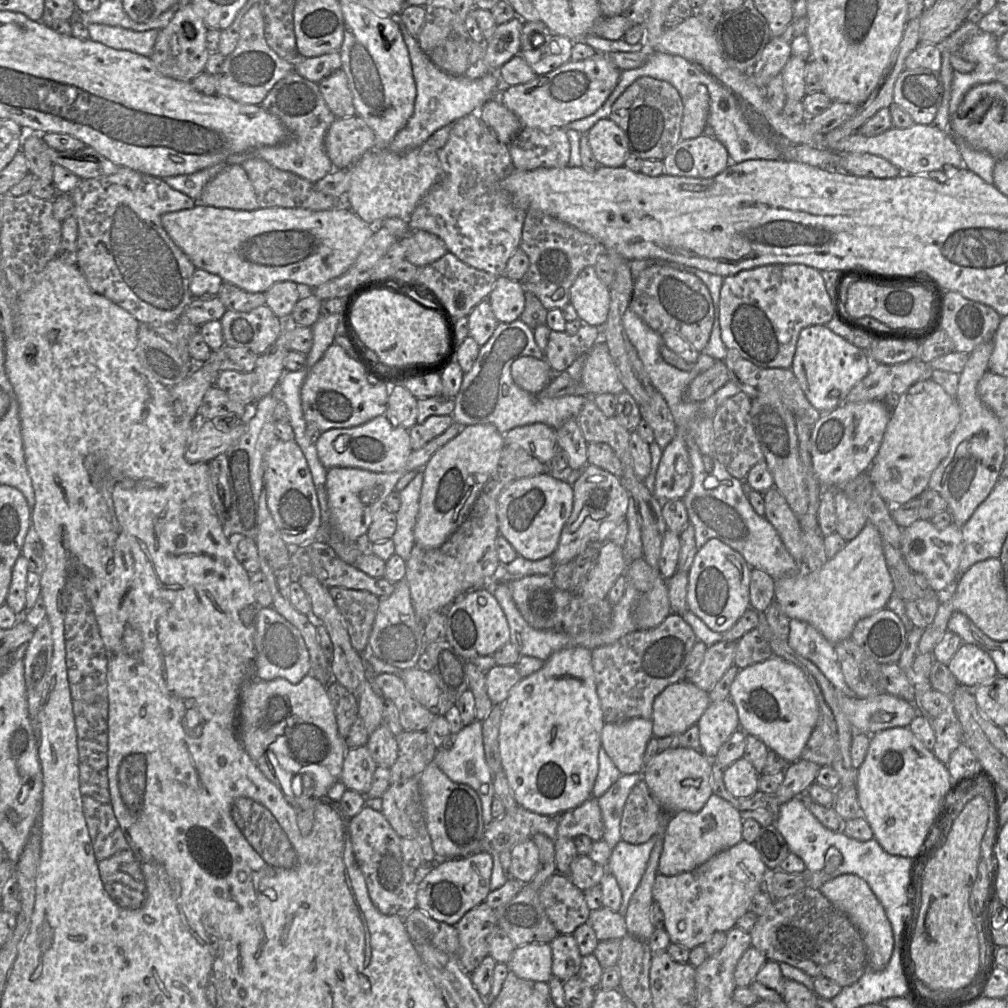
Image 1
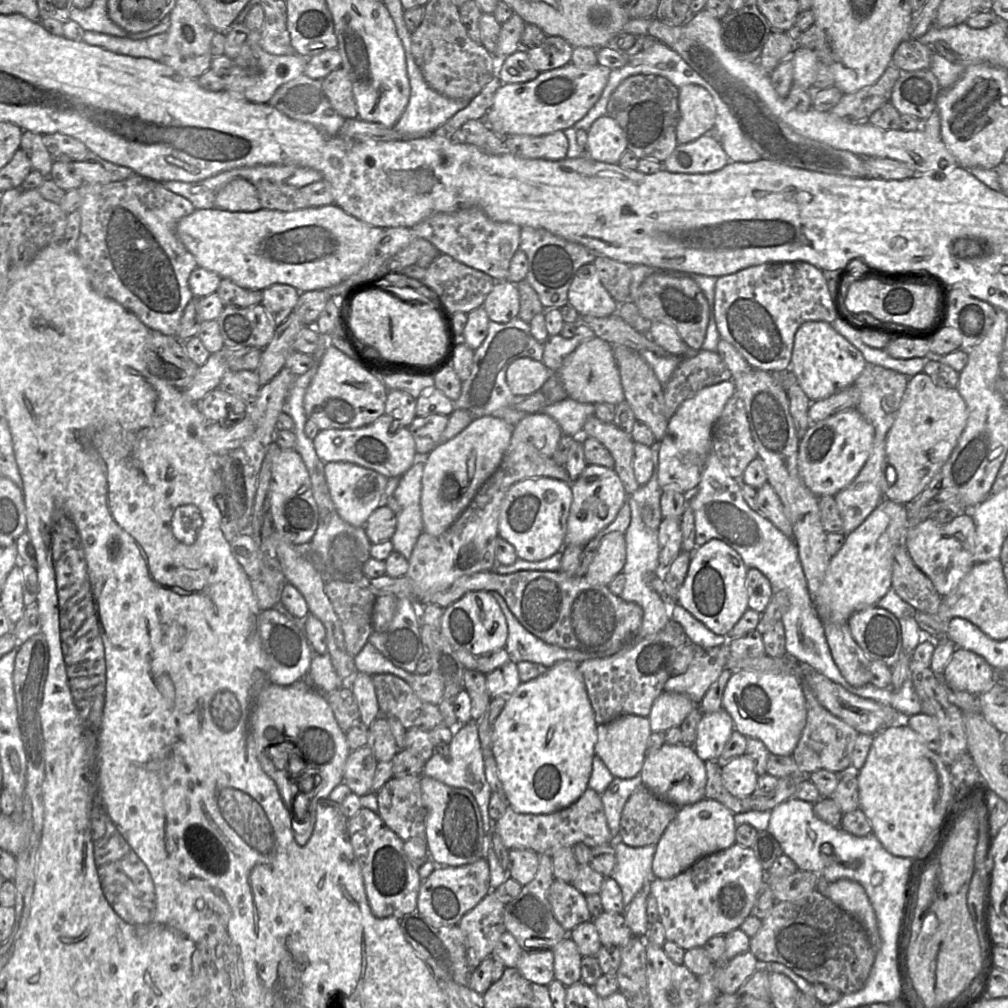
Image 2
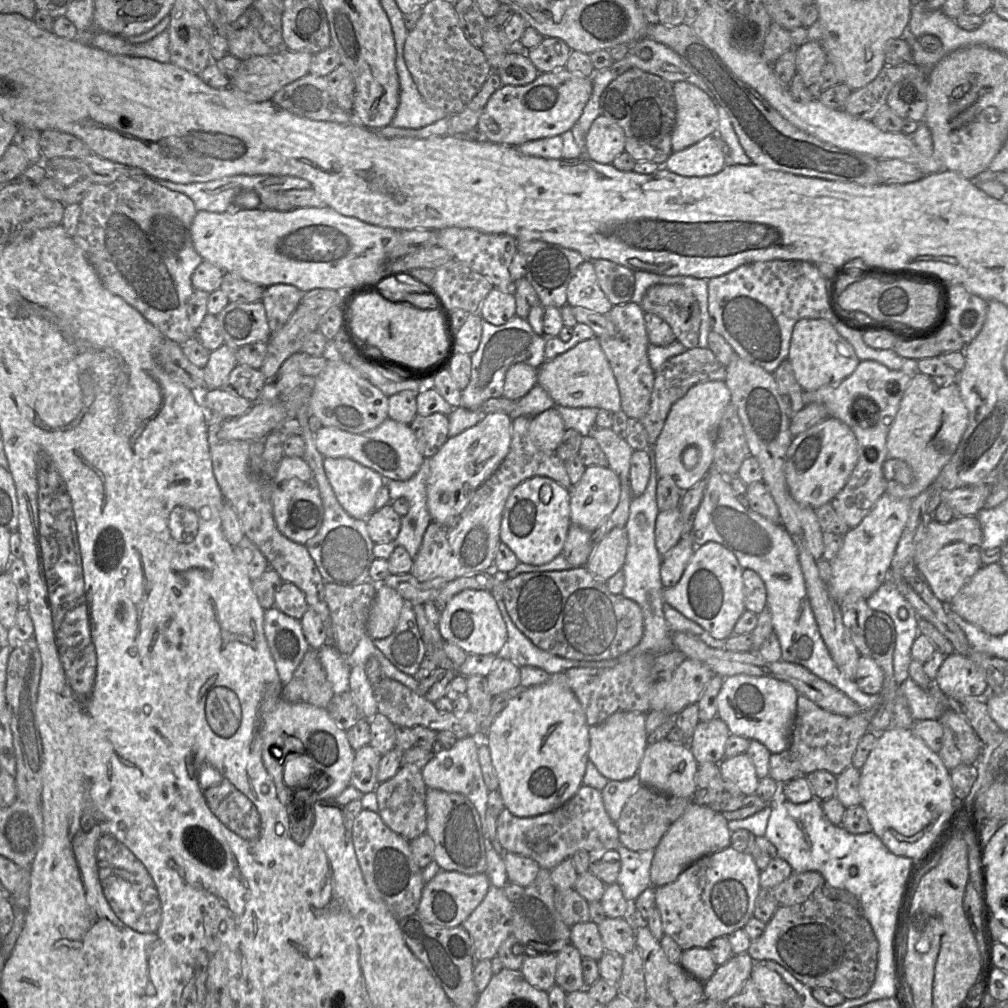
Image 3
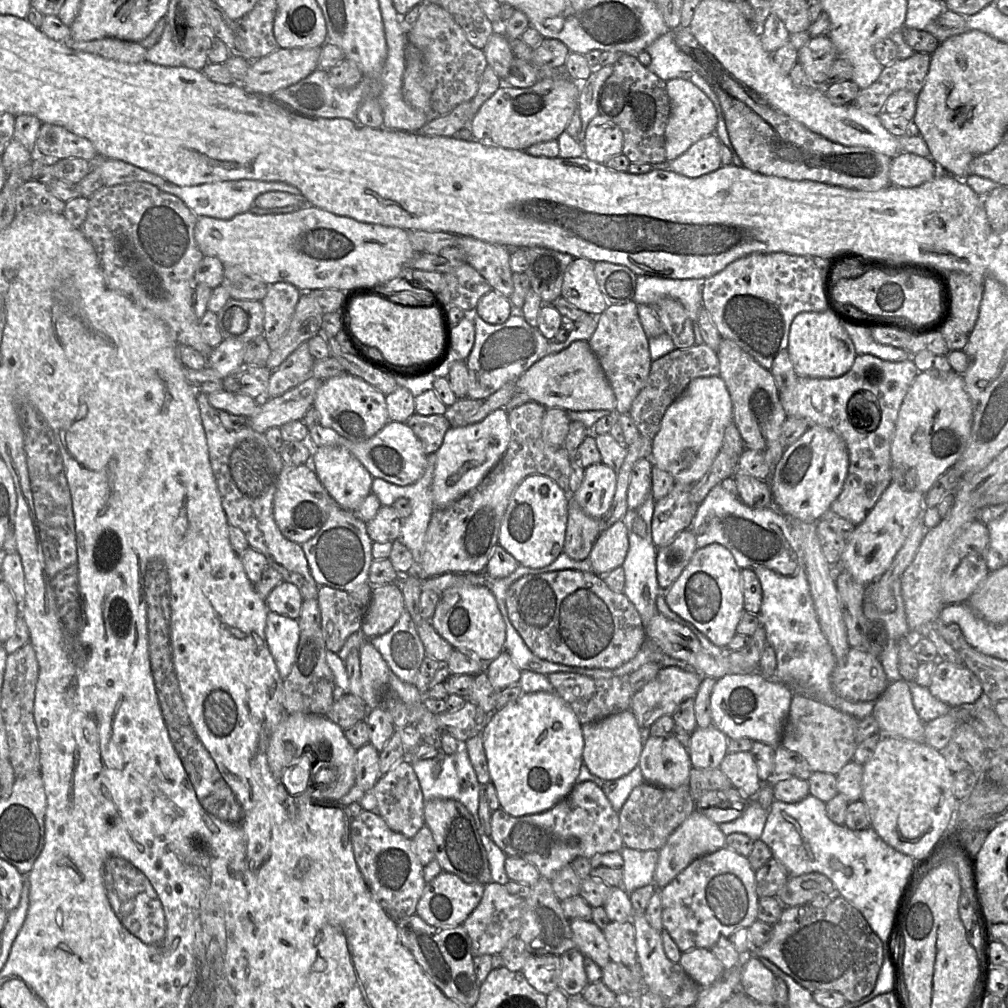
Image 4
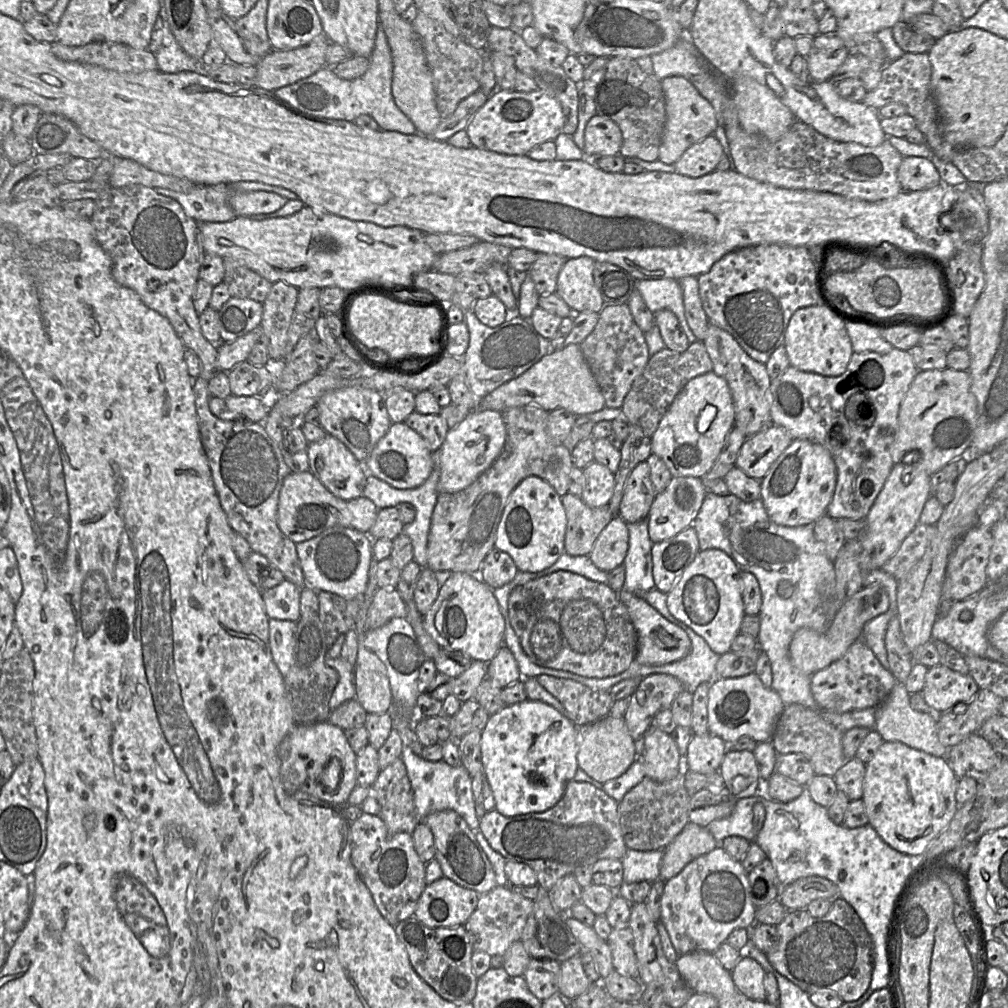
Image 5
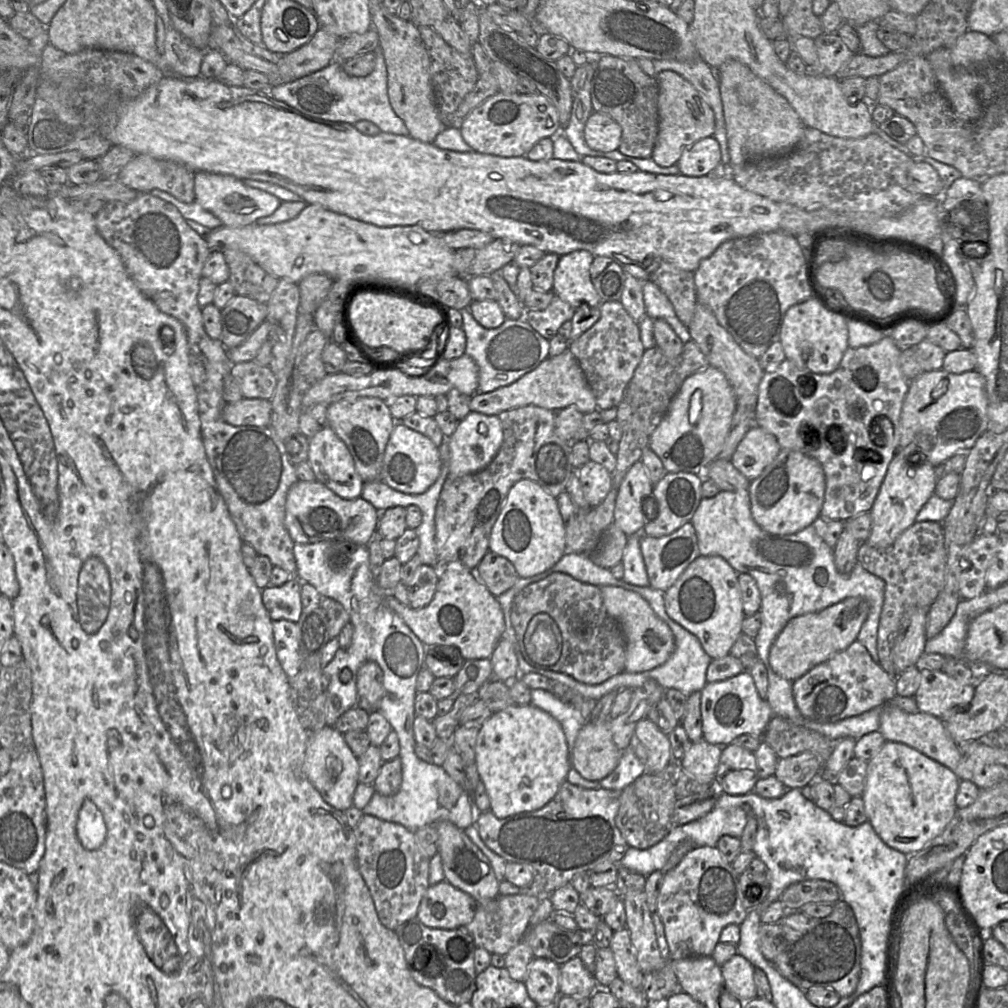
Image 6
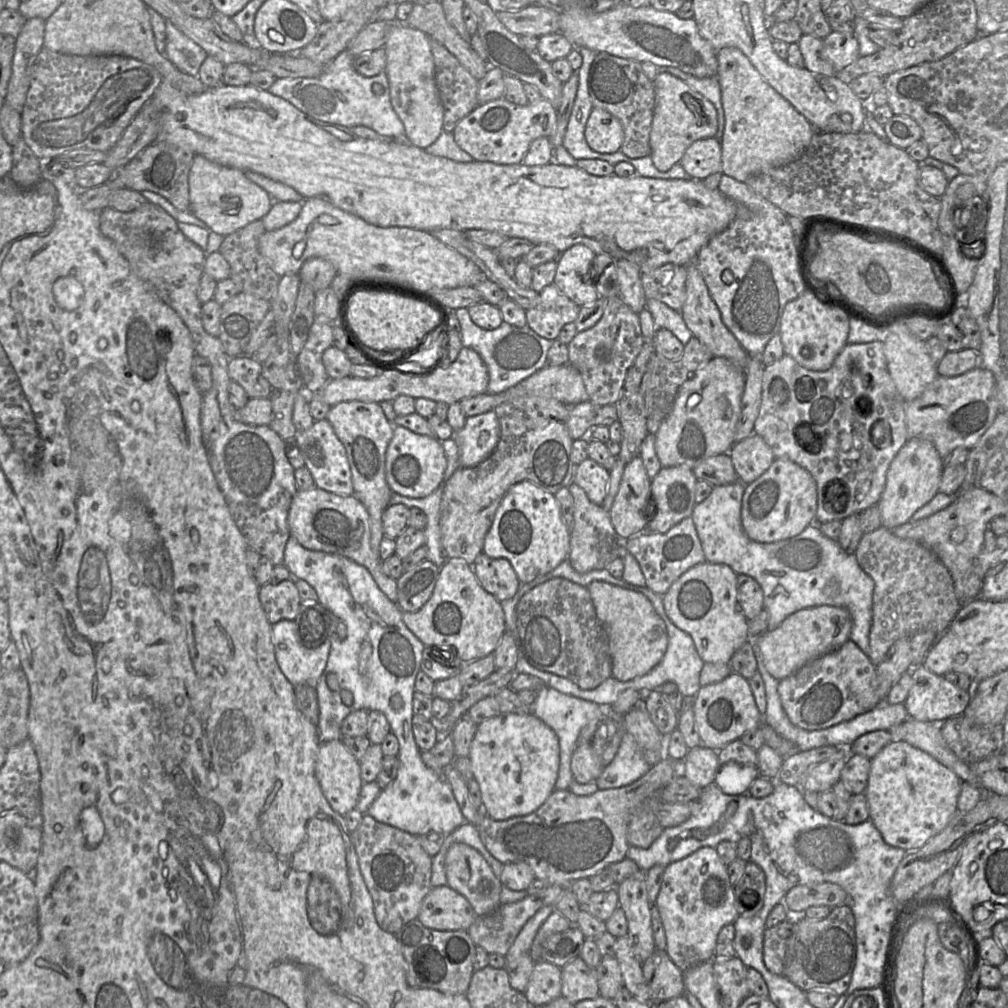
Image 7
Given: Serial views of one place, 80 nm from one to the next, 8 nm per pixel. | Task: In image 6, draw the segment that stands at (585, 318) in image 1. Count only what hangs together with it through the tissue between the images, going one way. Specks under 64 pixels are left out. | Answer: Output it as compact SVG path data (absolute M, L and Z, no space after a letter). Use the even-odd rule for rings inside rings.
M576 250L559 257L552 292L574 309L582 305L598 307L602 303L590 277L594 258L587 250Z

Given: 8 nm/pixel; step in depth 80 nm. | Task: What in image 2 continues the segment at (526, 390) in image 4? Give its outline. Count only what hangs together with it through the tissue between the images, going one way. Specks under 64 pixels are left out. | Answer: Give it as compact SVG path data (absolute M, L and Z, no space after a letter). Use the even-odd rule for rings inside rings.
M594 337L582 342L571 354L565 357L557 374L567 398L581 403L610 403L618 405L625 400L619 371L613 355L613 346Z

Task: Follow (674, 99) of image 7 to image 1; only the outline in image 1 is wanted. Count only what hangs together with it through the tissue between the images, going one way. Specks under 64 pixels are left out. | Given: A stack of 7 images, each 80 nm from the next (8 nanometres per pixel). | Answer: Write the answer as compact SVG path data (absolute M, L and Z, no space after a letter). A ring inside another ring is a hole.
M699 85L696 92L682 102L681 139L688 140L703 135L710 108L710 97L706 86Z

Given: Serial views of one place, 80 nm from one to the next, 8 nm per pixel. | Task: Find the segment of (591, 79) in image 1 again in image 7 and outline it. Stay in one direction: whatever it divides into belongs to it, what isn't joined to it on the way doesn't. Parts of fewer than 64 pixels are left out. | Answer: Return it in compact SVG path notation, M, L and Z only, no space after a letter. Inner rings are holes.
M500 98L477 105L458 122L452 133L456 144L470 154L473 160L512 165L522 162L535 139L551 135L556 120L556 109L546 99L518 106Z

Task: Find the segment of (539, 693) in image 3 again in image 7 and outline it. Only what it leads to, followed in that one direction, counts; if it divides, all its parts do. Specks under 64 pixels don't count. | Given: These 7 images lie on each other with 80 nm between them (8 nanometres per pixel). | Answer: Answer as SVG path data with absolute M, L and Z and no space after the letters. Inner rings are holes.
M504 713L477 726L468 758L480 787L484 813L494 820L507 820L534 812L555 790L560 764L559 740L533 713Z

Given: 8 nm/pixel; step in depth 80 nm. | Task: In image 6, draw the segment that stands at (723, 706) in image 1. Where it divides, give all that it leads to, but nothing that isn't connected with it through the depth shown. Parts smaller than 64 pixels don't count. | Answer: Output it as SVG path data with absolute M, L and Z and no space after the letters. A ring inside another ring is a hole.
M701 739L691 742L681 759L682 769L702 784L714 783L722 747Z

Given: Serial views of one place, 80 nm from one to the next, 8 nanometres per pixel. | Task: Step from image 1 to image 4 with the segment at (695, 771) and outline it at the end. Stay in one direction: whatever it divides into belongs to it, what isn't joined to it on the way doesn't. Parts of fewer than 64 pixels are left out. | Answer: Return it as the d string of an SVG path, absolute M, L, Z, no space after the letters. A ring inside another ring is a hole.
M649 736L639 760L644 781L676 789L689 785L693 768L688 748L673 736Z

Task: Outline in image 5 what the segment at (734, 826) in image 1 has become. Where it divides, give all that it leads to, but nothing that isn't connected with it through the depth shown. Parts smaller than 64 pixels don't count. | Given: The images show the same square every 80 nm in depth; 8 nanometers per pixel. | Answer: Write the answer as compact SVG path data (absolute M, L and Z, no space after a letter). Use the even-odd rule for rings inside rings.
M689 822L666 848L661 862L660 879L668 881L679 874L695 858L707 854L718 846L707 827Z

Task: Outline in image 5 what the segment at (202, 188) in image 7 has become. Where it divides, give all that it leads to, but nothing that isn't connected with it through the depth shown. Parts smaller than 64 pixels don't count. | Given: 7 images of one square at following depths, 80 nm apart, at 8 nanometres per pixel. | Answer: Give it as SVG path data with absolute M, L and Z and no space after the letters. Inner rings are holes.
M266 191L233 192L229 198L229 204L236 216L245 217L275 212L287 201L276 193Z

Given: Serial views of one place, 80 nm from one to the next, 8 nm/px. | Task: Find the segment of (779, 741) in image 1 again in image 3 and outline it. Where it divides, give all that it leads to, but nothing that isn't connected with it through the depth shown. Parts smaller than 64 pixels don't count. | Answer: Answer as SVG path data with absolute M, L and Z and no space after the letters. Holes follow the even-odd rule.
M735 675L724 680L717 697L718 717L728 726L731 735L757 740L764 744L772 754L789 749L797 713L798 691L789 683L770 677Z

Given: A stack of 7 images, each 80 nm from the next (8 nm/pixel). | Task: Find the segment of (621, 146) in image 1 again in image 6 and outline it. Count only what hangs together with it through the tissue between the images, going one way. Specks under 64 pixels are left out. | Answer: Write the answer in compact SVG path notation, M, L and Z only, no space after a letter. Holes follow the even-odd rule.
M595 111L584 128L584 139L588 147L604 153L617 150L621 136L621 127L613 118Z

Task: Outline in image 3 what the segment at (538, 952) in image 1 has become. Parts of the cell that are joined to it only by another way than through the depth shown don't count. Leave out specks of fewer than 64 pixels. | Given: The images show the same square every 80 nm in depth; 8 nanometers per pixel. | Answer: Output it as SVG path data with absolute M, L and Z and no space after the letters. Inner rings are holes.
M557 953L527 955L520 970L530 985L549 991L556 985Z

